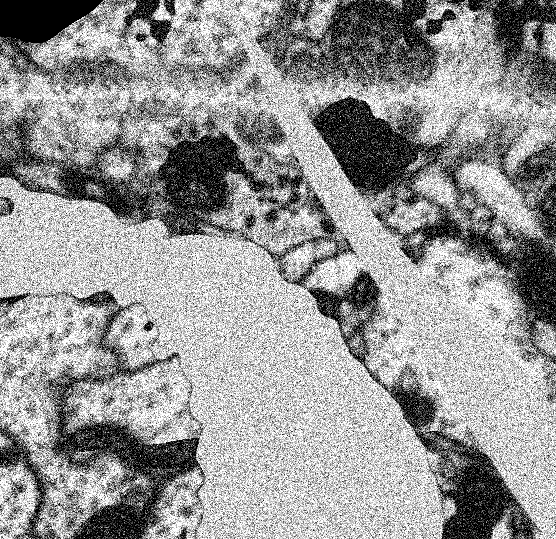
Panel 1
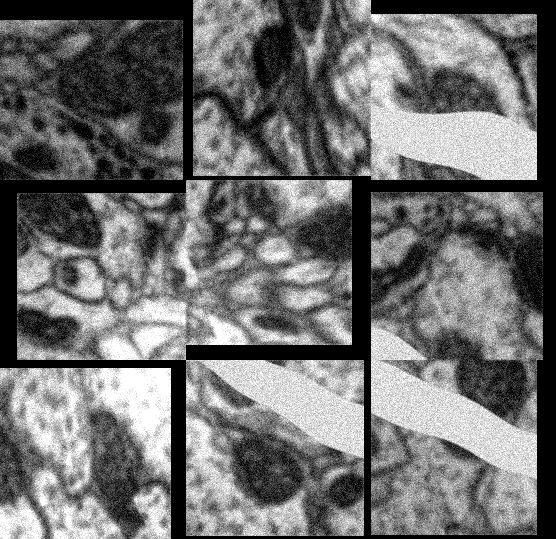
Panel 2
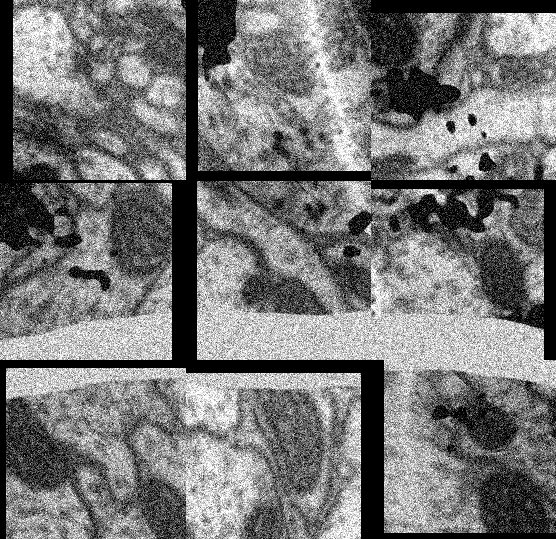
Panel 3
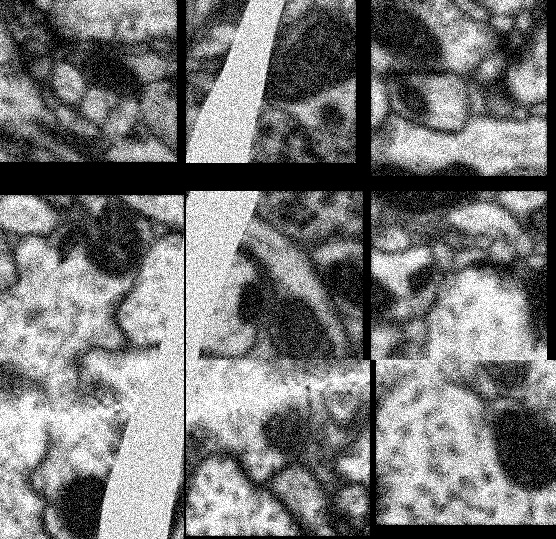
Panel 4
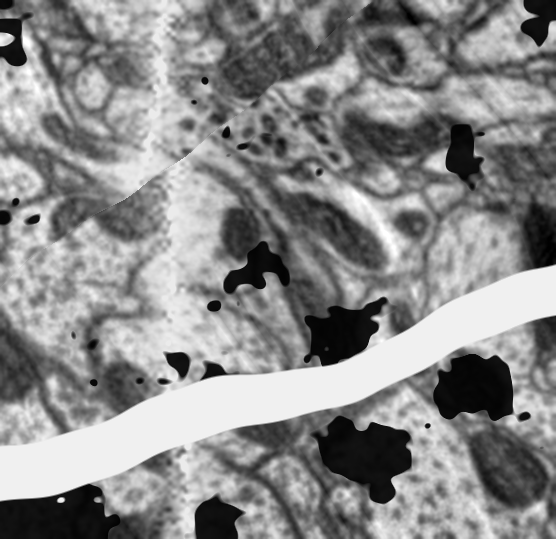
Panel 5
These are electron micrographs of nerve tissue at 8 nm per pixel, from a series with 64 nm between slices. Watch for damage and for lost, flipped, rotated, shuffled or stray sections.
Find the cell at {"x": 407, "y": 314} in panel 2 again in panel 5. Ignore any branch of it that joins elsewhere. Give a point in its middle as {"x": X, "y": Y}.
{"x": 418, "y": 290}

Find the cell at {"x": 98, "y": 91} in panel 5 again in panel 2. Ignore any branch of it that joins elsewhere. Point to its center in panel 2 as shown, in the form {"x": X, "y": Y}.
{"x": 274, "y": 251}

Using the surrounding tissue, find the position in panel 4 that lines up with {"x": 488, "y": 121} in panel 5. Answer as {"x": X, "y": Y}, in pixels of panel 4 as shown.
{"x": 501, "y": 167}

